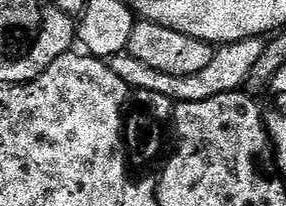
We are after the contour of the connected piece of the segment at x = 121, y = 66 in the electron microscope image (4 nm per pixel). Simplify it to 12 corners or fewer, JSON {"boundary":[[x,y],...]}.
{"boundary":[[260,36],[220,45],[199,74],[151,70],[128,54],[108,61],[131,90],[203,102],[244,89]]}

